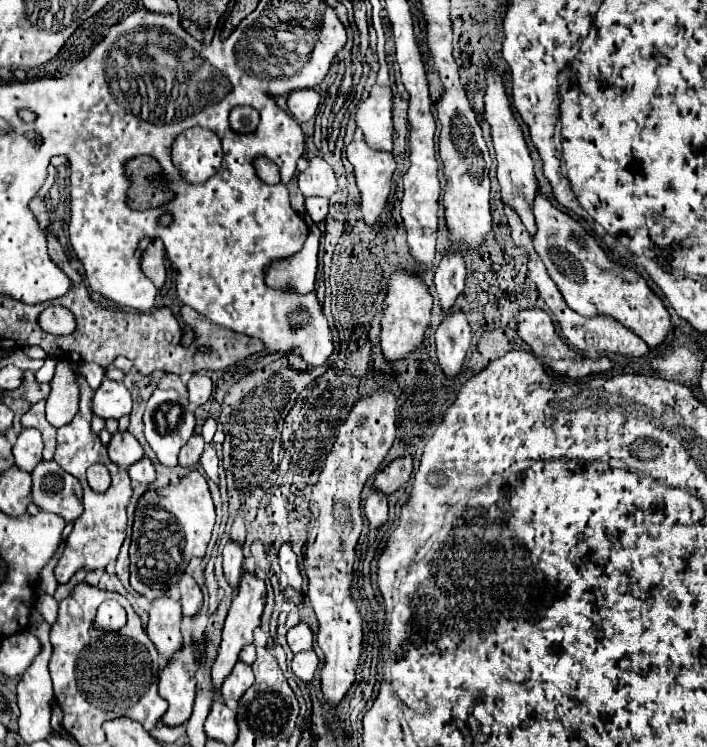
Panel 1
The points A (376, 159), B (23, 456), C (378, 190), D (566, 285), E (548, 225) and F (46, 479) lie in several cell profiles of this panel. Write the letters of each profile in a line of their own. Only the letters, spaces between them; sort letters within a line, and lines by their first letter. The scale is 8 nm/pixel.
A C
B
D E
F

